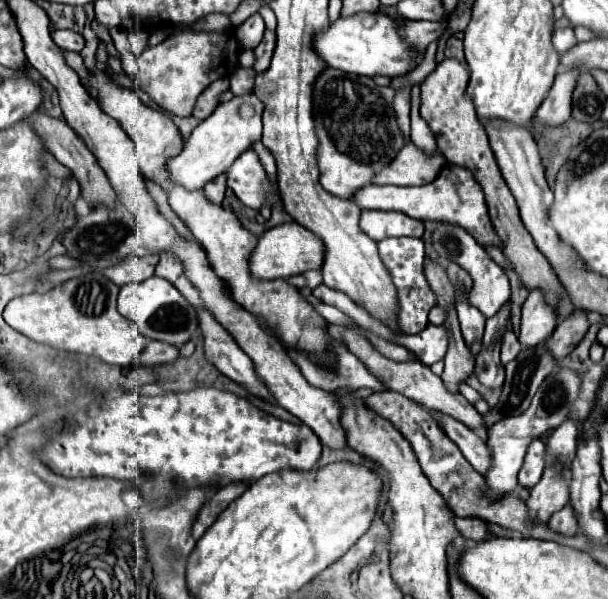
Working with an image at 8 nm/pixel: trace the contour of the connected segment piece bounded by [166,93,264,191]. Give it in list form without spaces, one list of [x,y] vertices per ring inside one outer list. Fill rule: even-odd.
[[[248,93],[244,97],[234,97],[228,103],[220,103],[214,109],[214,113],[208,119],[204,119],[192,131],[192,135],[184,141],[182,151],[176,157],[170,157],[166,161],[168,177],[172,177],[172,181],[182,185],[184,189],[192,191],[192,189],[202,189],[208,181],[222,175],[238,155],[242,155],[246,149],[250,149],[250,145],[254,141],[258,141],[262,137],[262,109],[264,109],[264,105],[252,93]],[[244,105],[250,105],[254,109],[252,117],[244,117],[240,113],[240,107],[244,107]]]

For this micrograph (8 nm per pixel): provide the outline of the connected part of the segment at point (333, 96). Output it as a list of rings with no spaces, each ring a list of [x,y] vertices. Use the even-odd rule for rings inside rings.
[[[326,67],[316,79],[312,95],[318,137],[316,159],[322,187],[336,197],[350,197],[368,185],[374,173],[384,169],[404,147],[404,137],[400,135],[392,109],[394,89],[378,87],[370,77]]]

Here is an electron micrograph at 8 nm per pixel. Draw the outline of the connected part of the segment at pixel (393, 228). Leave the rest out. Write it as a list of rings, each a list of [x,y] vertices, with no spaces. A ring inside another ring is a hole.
[[[362,211],[360,217],[362,231],[374,241],[382,241],[386,237],[422,237],[424,223],[412,219],[398,211]]]

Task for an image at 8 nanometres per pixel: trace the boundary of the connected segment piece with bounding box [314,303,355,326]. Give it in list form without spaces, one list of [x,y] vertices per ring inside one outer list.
[[[324,303],[314,305],[314,309],[328,322],[328,324],[353,326],[352,320],[336,307]]]

